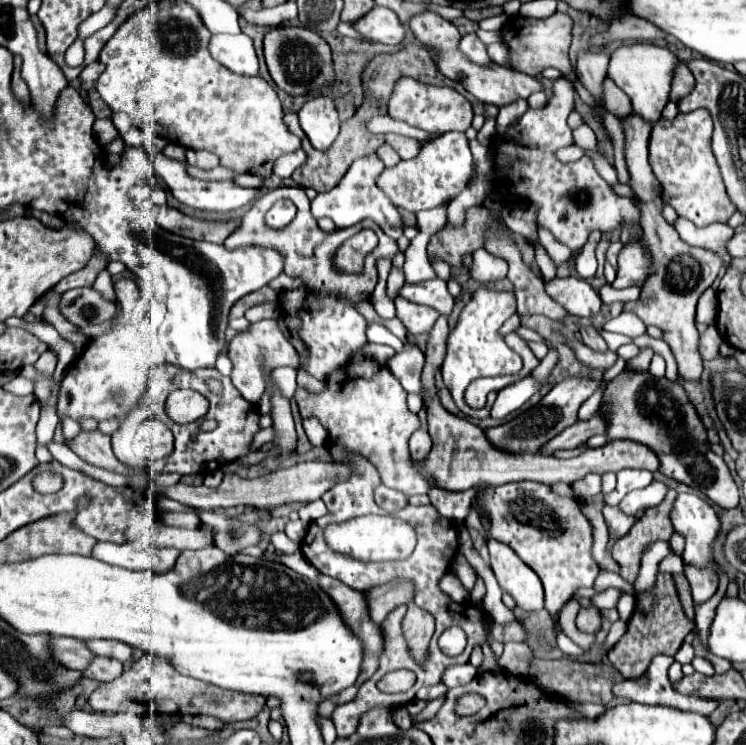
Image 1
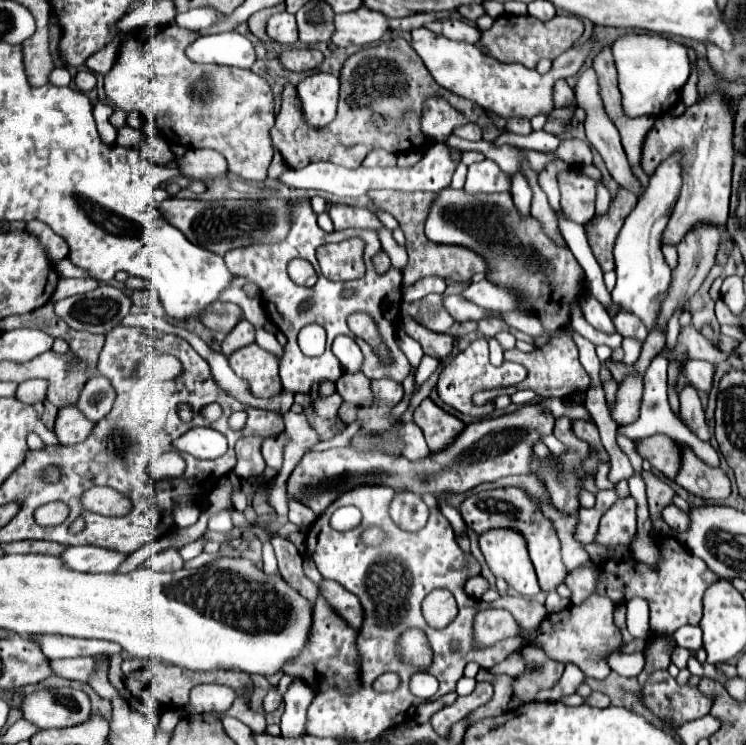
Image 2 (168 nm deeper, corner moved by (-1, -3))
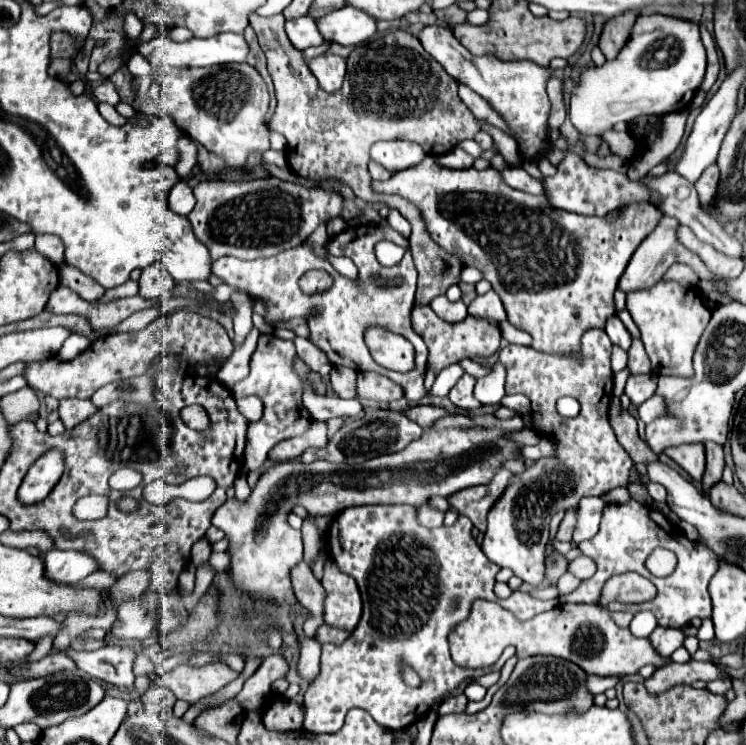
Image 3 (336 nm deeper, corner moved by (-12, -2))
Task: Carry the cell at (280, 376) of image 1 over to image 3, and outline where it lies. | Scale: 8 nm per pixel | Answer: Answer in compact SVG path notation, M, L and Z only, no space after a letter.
M246 397L246 399L238 399L238 411L248 417L250 423L258 421L262 417L262 401L258 401L258 397Z

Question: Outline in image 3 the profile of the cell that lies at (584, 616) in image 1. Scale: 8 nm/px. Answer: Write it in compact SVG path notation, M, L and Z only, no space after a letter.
M480 599L480 601L472 603L472 613L468 615L468 621L464 621L464 625L456 625L456 629L448 635L448 643L450 643L450 653L452 653L452 659L456 661L456 665L470 667L470 669L494 665L498 661L498 657L502 655L504 647L508 647L508 645L516 647L518 659L532 657L532 655L552 655L552 657L560 657L560 659L568 659L572 663L576 663L578 667L582 667L590 675L622 675L622 677L626 677L626 675L638 673L648 663L652 663L656 667L664 667L664 665L672 663L671 658L660 657L652 649L648 639L638 639L628 629L618 627L610 619L610 613L602 607L602 603L600 605L560 603L556 609L540 613L540 615L520 623L510 611L506 611L498 603Z

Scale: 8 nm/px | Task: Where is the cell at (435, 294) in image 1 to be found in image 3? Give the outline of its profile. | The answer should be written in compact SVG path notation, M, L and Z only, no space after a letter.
M490 289L486 295L478 295L470 305L468 305L468 313L480 319L488 319L488 321L504 321L506 319L506 311L502 307L500 297Z

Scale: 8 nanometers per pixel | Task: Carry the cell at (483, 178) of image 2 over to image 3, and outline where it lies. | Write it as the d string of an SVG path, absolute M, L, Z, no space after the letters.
M510 167L510 169L502 171L502 177L514 189L520 189L520 191L526 191L532 195L544 195L542 183L538 179L534 179L532 175L528 175L524 169L512 169Z

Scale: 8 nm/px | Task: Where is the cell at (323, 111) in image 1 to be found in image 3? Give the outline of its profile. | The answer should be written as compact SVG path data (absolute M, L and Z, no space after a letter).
M320 55L310 61L310 71L316 75L324 91L336 91L344 81L346 59L340 55Z

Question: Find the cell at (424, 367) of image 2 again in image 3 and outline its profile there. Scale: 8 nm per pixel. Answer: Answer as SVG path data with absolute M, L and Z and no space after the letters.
M464 359L460 362L461 367L466 371L466 373L478 378L484 377L484 375L488 375L488 373L492 373L492 367L486 367L486 365L480 365L479 363L471 360Z

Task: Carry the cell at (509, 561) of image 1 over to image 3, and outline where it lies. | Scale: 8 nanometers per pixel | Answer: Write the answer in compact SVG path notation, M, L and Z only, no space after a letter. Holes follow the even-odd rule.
M588 329L582 337L582 361L574 361L570 357L556 357L534 351L522 345L506 345L500 349L500 361L506 367L506 393L522 393L530 399L532 419L540 435L548 435L556 443L556 455L534 461L520 475L512 477L512 485L504 491L504 497L492 505L488 513L488 529L484 533L482 551L484 555L500 565L508 567L522 581L530 585L538 585L544 579L544 547L548 543L548 525L554 513L566 511L578 505L578 501L586 495L604 495L614 487L628 485L630 469L634 467L626 449L618 443L614 429L608 421L608 405L612 401L612 369L610 369L610 353L612 341L604 333L604 329ZM560 397L576 397L580 403L580 413L576 417L562 417L556 411L556 401Z

